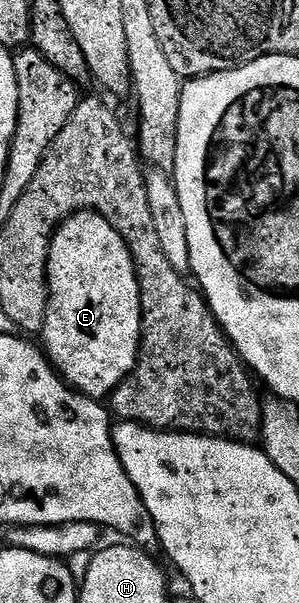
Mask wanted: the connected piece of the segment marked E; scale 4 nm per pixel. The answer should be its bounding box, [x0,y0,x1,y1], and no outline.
[39,211,141,400]

